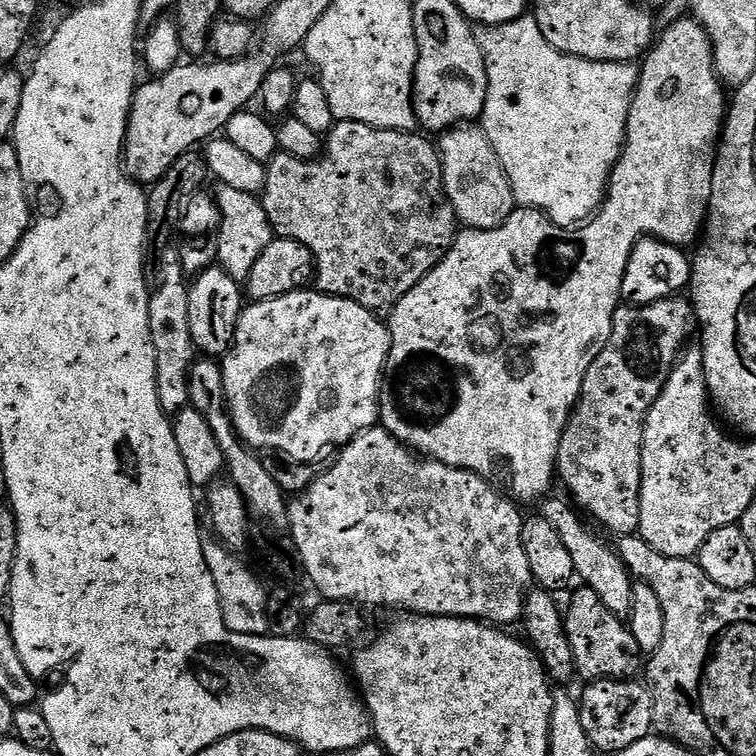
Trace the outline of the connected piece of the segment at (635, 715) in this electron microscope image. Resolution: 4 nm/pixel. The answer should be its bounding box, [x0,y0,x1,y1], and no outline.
[578,678,653,754]

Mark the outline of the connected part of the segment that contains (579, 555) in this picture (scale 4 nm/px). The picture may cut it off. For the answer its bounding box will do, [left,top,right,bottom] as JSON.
[542,499,634,618]

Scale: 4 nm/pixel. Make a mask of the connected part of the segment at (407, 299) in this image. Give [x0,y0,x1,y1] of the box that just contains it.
[378,19,726,502]

